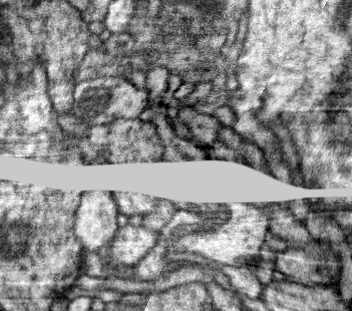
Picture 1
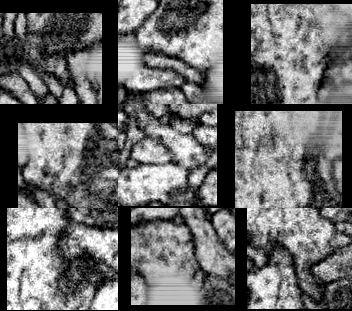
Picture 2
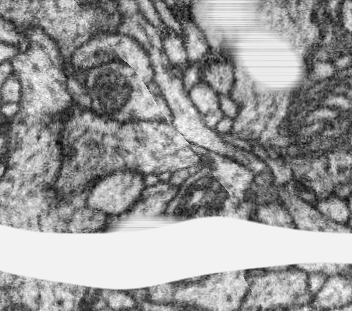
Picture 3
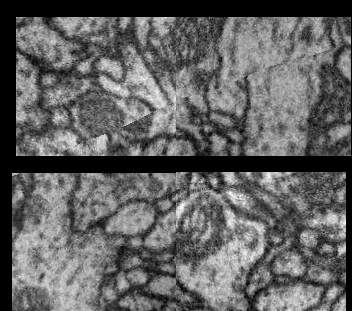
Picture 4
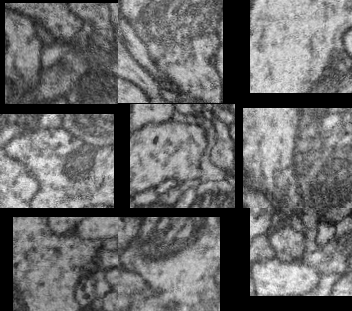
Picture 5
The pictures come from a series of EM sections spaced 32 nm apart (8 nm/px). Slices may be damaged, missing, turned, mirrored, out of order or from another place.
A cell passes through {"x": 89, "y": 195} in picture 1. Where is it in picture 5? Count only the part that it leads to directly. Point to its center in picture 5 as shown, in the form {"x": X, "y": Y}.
{"x": 112, "y": 221}

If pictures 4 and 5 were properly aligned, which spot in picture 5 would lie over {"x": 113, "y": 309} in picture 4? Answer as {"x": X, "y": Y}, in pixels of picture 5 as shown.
{"x": 91, "y": 308}

